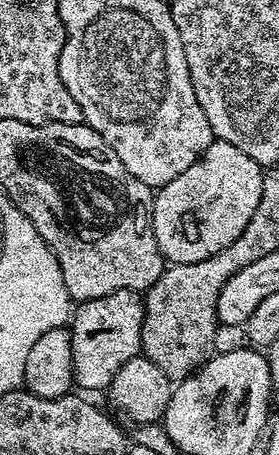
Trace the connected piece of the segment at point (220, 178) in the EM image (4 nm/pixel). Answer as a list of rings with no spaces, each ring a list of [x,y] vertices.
[[[214,139],[198,161],[157,190],[154,198],[154,234],[163,258],[176,265],[187,265],[200,263],[224,251],[248,227],[248,219],[252,219],[252,211],[256,211],[260,203],[263,176],[263,166],[248,159],[240,147]]]

